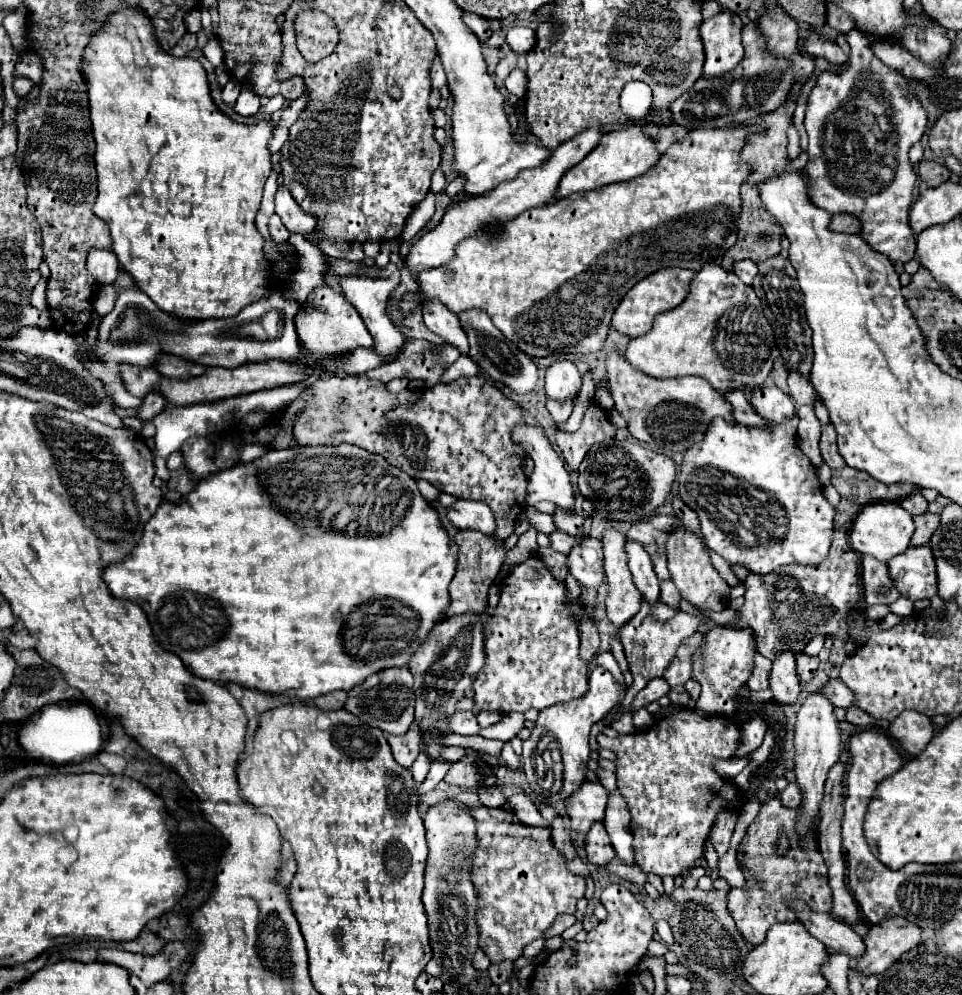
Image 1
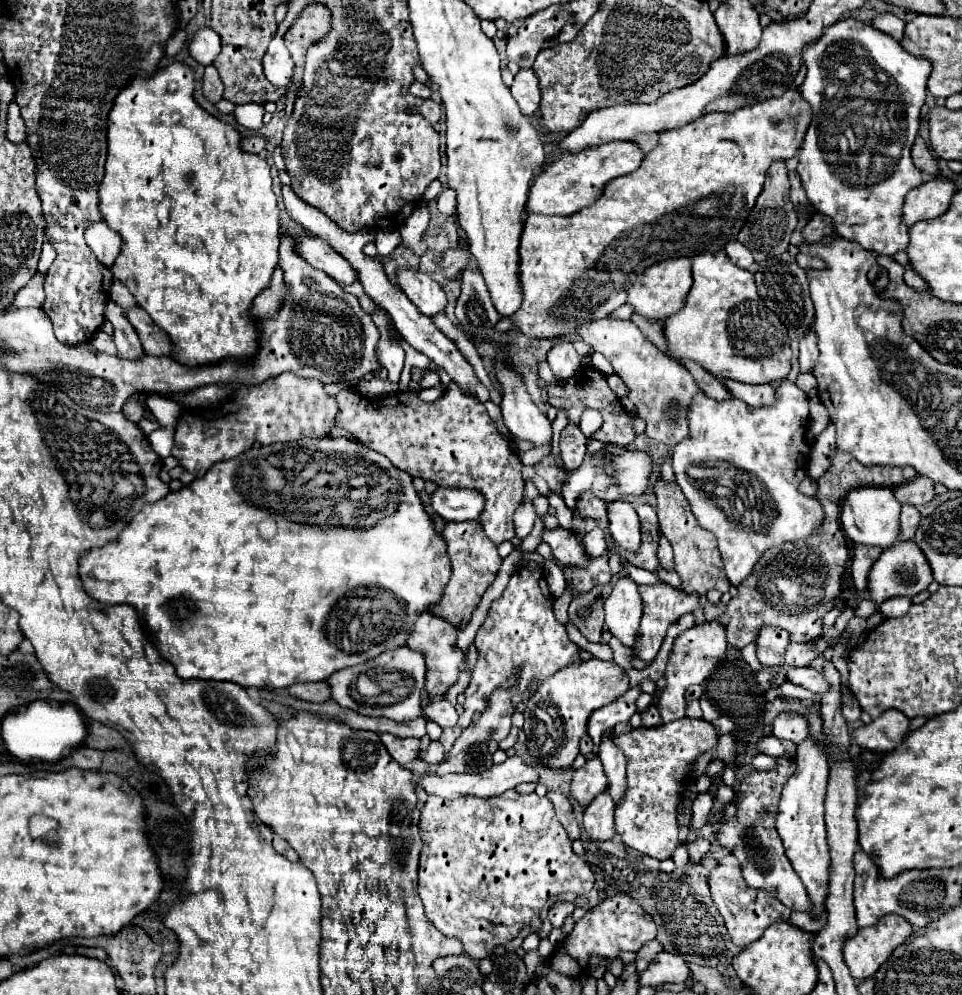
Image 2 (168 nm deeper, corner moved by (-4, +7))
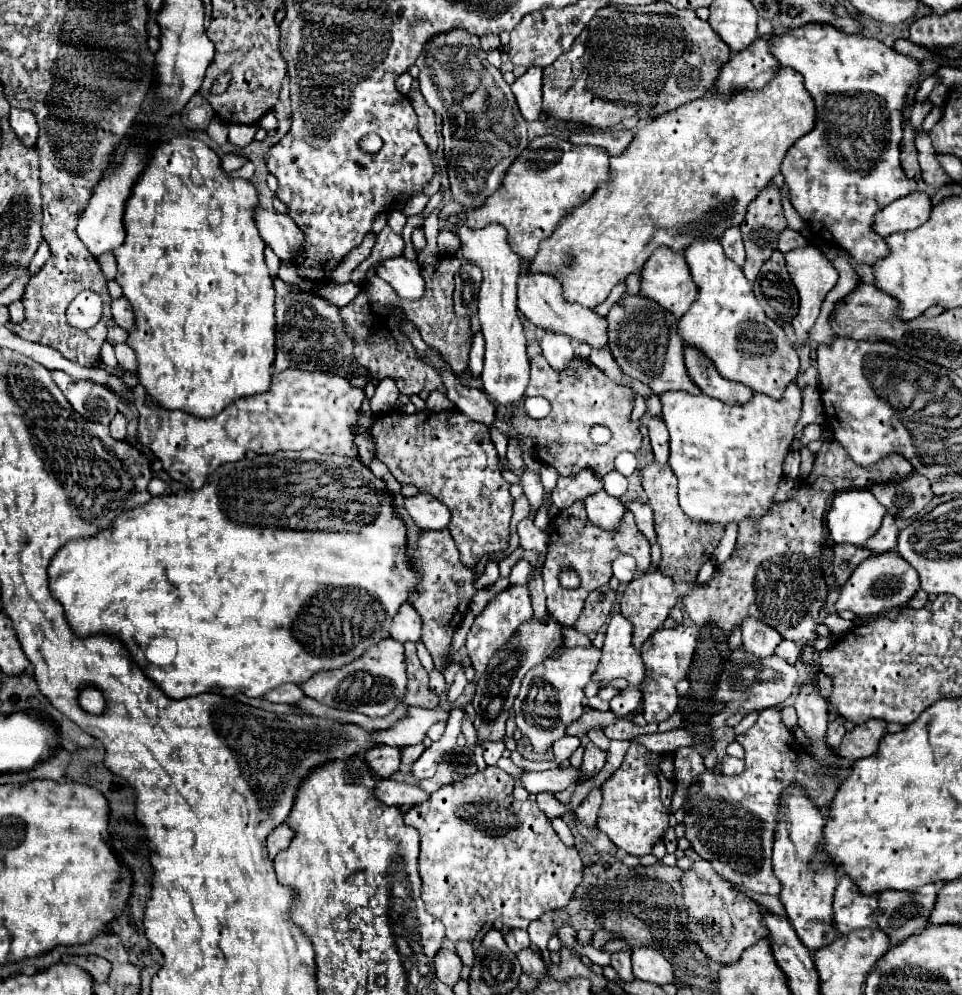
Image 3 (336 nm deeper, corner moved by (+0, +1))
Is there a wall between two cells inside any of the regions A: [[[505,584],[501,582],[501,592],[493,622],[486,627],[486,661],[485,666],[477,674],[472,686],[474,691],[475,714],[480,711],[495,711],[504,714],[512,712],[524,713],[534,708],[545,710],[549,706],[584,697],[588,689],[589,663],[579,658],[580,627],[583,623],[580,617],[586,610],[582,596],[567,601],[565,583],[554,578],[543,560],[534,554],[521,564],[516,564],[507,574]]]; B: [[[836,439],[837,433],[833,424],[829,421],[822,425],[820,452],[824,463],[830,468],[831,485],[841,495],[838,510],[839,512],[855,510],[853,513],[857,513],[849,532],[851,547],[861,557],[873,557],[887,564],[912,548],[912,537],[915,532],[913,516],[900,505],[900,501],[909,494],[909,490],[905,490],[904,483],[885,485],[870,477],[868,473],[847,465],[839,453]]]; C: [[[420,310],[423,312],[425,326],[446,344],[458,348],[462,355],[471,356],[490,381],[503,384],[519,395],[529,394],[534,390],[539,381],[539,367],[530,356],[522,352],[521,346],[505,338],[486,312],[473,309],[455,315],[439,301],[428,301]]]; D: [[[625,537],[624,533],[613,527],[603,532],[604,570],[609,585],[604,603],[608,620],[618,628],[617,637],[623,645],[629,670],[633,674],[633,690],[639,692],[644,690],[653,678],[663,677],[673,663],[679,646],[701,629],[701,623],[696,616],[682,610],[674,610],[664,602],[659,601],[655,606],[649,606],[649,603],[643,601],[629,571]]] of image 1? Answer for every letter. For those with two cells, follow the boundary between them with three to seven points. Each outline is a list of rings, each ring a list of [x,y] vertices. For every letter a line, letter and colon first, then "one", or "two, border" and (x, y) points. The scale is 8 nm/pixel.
A: one
B: two, border (899, 503), (892, 500), (876, 501), (867, 504), (856, 512)
C: two, border (458, 315), (460, 324), (467, 335), (468, 354)
D: two, border (642, 600), (636, 613), (618, 628)

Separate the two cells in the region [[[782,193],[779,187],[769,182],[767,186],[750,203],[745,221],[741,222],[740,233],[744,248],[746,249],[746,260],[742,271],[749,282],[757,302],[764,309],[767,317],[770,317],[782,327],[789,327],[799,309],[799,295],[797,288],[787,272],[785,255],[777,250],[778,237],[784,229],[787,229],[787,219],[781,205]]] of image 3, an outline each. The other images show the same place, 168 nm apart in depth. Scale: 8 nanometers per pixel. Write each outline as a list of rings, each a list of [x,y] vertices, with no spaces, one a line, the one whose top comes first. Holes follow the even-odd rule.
[[[769,182],[755,200],[750,203],[745,221],[741,222],[740,233],[746,249],[746,260],[742,271],[749,282],[754,282],[755,278],[757,278],[761,266],[765,264],[765,261],[769,260],[773,251],[777,250],[779,235],[784,229],[788,228],[787,219],[783,215],[781,196],[782,193],[779,191],[779,187],[774,185],[773,182]]]
[[[773,251],[769,260],[761,266],[752,282],[752,289],[767,317],[782,327],[791,326],[799,309],[799,295],[781,251]]]

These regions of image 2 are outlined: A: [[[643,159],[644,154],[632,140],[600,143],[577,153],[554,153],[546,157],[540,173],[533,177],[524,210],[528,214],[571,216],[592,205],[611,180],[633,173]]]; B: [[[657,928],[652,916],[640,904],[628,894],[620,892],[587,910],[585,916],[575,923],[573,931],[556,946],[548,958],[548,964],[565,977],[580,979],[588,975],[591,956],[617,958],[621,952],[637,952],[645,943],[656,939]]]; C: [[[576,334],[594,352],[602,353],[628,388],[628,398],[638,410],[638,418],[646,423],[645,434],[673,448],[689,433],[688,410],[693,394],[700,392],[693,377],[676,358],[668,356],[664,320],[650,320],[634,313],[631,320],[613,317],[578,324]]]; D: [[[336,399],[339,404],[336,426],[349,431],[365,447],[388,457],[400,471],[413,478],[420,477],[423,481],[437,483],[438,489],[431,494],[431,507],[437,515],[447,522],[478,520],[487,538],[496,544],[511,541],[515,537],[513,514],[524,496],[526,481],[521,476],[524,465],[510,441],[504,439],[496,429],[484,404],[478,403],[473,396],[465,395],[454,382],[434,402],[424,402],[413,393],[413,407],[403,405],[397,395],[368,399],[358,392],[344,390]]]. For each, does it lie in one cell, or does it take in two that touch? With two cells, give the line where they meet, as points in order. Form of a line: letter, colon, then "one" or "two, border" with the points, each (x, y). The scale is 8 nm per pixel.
A: one
B: one
C: two, border (631, 320), (658, 350), (667, 354)
D: two, border (438, 487), (464, 487), (477, 490), (484, 499), (478, 519)

